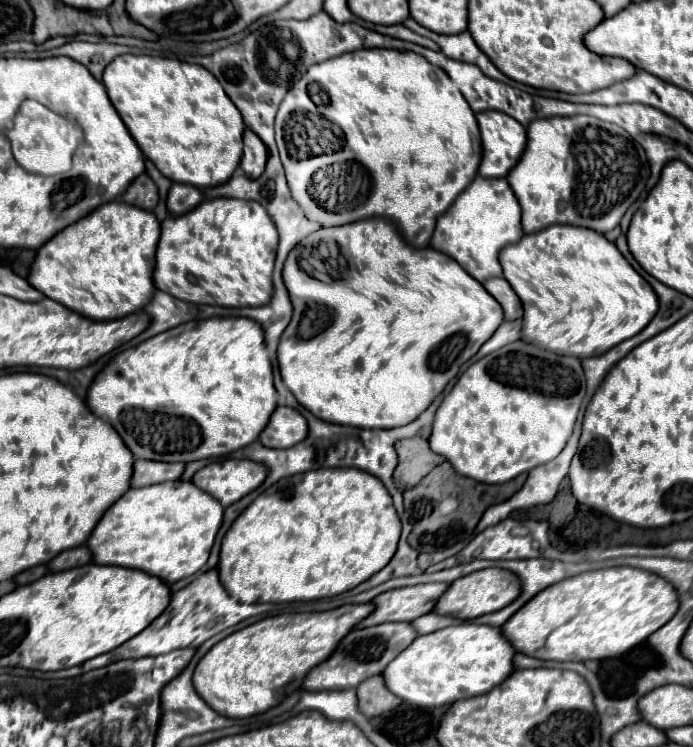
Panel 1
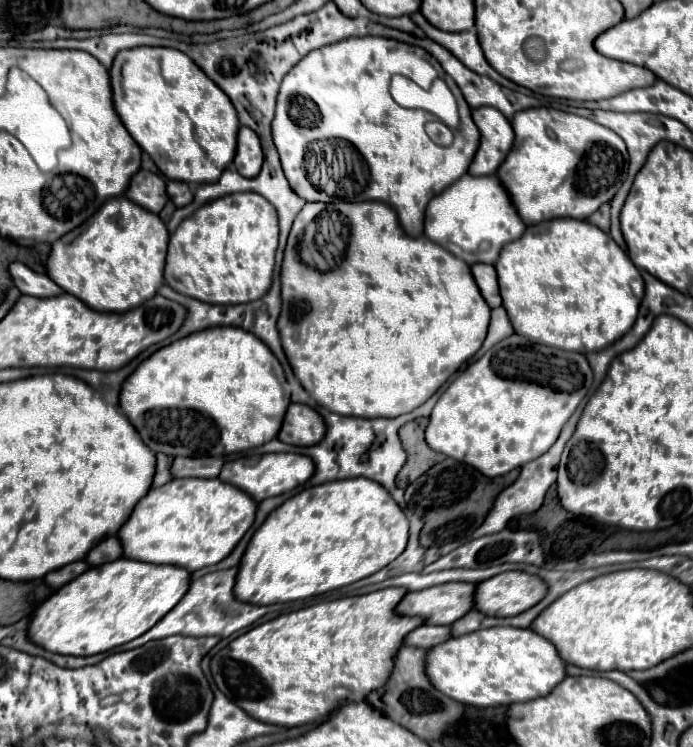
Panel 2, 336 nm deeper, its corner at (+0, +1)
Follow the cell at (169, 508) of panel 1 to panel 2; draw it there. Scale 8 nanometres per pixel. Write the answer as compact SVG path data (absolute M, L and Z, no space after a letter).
M175 478L161 488L151 488L117 536L127 558L151 564L175 564L195 572L229 556L251 528L255 512L257 502L249 494L219 478Z

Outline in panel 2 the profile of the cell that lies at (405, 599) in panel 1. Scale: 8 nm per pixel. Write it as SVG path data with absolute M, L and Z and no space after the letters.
M451 582L431 586L419 592L407 592L397 612L405 616L421 616L427 624L453 624L463 618L475 604L475 584Z

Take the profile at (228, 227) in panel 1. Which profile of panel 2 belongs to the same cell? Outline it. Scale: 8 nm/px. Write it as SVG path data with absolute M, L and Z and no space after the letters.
M235 192L207 202L171 234L165 282L177 292L209 304L259 300L271 286L277 236L277 212L255 192Z

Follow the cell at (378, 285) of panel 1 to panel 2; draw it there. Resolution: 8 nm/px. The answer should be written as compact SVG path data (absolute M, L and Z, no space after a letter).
M307 202L301 208L297 218L293 220L287 248L285 248L285 258L283 258L283 266L281 266L283 308L281 308L281 316L279 316L279 334L281 334L281 344L287 354L287 360L293 368L297 380L301 382L301 386L309 392L309 396L317 404L325 406L327 410L335 410L335 414L351 414L351 416L359 416L359 418L379 418L379 416L393 418L399 414L407 414L407 412L419 408L427 398L431 398L449 380L449 376L453 372L457 372L457 368L463 362L467 362L481 348L481 344L487 336L491 308L487 306L487 302L483 302L483 296L479 294L479 288L475 286L475 280L471 278L469 264L465 264L461 258L455 258L451 252L443 250L439 244L431 242L427 236L411 238L411 236L403 234L399 220L395 218L395 210L391 210L391 206L387 206L383 202L339 202L337 210L349 220L349 242L347 242L345 258L339 262L337 268L327 270L327 272L319 272L317 268L303 264L295 252L297 236L303 234L305 226L309 226L319 216L319 212L323 208L325 208L323 202Z

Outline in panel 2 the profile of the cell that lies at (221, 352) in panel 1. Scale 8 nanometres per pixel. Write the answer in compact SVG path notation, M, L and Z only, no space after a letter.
M217 326L163 346L125 380L119 406L153 452L221 456L273 440L289 408L289 382L271 350L243 328Z

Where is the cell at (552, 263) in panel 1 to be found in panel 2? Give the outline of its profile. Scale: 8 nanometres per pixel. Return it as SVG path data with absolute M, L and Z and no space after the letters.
M551 220L527 228L529 230L525 230L519 240L503 246L495 262L503 308L509 314L513 330L533 342L583 354L617 342L633 326L645 294L643 278L631 258L613 242L609 234L593 224L587 224L585 220Z

